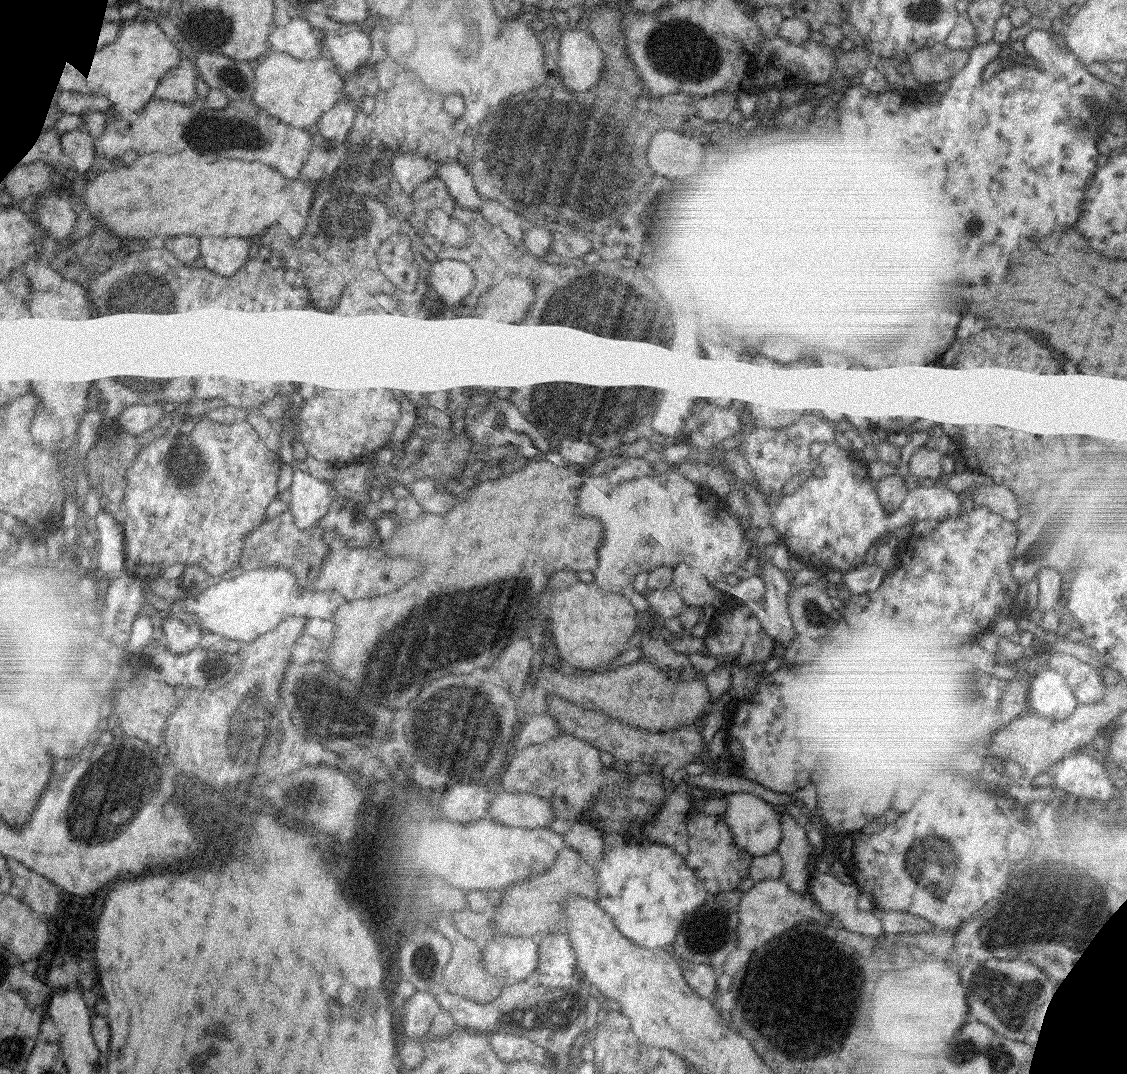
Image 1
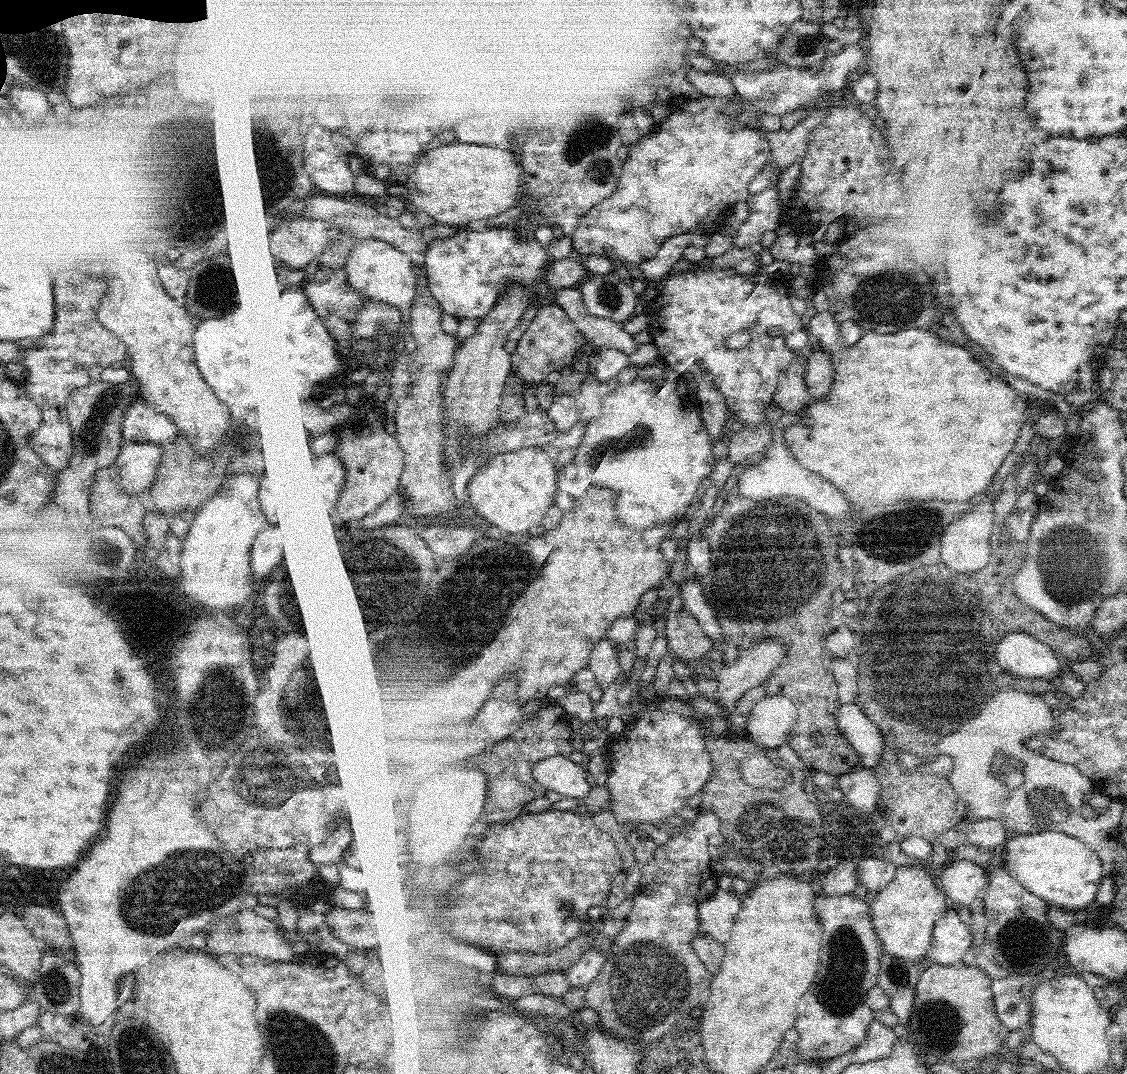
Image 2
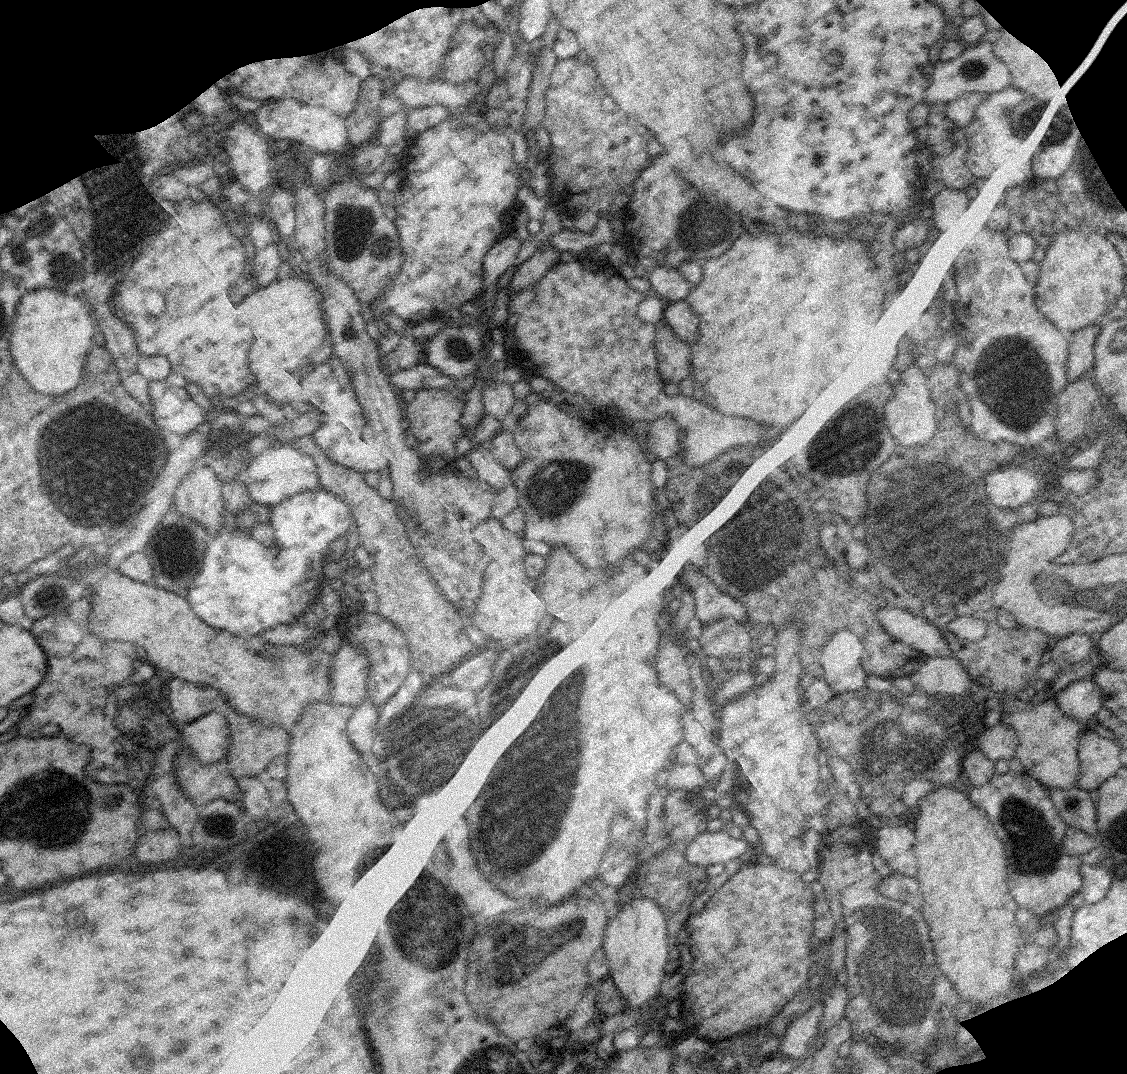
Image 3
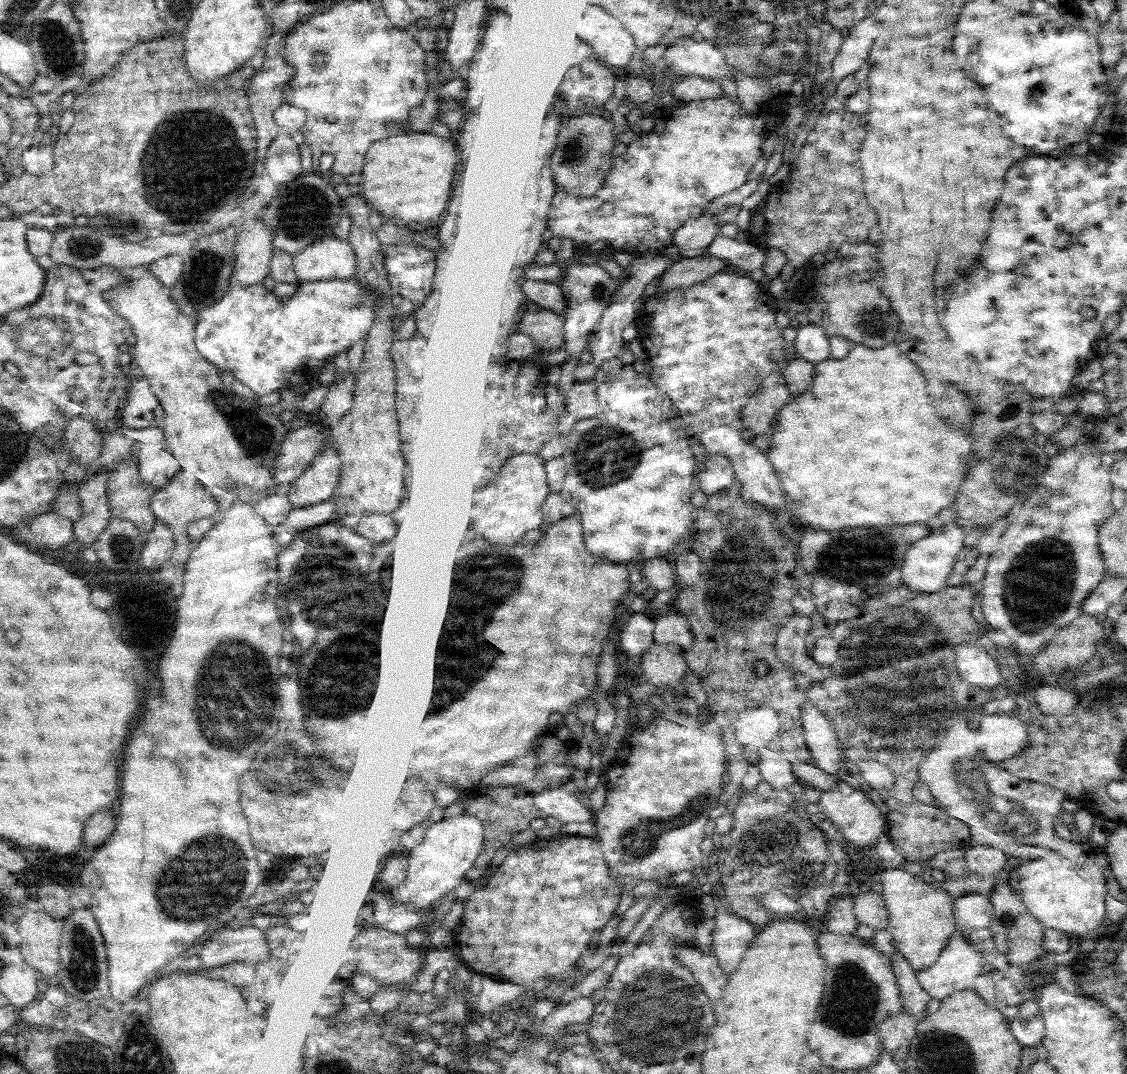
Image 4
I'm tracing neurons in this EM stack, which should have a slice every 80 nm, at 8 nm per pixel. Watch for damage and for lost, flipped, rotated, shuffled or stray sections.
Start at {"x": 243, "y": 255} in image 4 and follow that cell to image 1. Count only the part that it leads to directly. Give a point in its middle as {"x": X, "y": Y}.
{"x": 770, "y": 907}

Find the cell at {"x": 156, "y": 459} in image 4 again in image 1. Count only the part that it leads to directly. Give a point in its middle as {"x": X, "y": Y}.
{"x": 512, "y": 959}

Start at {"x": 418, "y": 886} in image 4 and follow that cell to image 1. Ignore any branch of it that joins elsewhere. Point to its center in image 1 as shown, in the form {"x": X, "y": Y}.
{"x": 244, "y": 607}

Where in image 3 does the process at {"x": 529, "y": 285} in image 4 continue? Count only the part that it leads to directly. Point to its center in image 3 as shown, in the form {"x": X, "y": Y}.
{"x": 421, "y": 376}

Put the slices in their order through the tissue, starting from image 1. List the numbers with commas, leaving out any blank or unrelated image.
1, 2, 3, 4

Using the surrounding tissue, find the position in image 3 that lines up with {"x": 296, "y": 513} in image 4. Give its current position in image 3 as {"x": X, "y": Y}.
{"x": 389, "y": 709}

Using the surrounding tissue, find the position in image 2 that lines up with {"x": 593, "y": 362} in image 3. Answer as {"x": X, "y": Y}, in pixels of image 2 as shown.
{"x": 723, "y": 356}

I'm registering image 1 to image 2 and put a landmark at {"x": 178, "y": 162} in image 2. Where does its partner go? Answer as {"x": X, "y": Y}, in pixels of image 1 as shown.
{"x": 810, "y": 1013}

